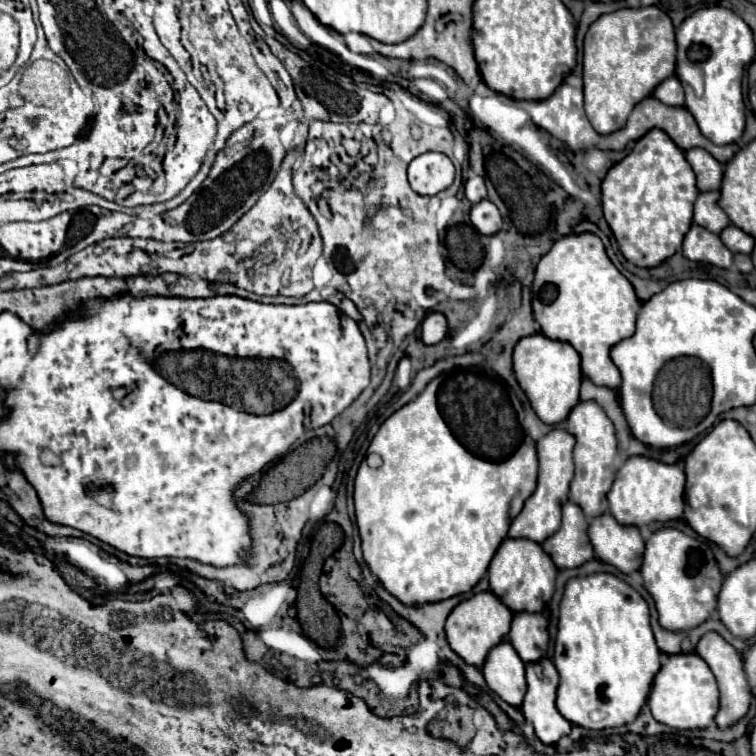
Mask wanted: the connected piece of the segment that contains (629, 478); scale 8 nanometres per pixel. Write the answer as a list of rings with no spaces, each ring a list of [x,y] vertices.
[[[633,455],[617,471],[615,483],[607,495],[611,515],[619,523],[627,523],[627,525],[635,525],[635,527],[649,525],[653,521],[679,519],[683,515],[683,507],[685,507],[683,487],[685,487],[685,471],[679,463],[667,465],[657,459]]]

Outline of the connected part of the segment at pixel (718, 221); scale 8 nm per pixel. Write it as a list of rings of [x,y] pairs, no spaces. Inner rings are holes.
[[[719,191],[699,193],[699,197],[695,201],[693,221],[699,223],[701,227],[707,227],[711,233],[719,233],[719,231],[723,231],[723,227],[729,225],[729,219],[727,219],[725,211],[717,205],[717,201],[719,201]]]

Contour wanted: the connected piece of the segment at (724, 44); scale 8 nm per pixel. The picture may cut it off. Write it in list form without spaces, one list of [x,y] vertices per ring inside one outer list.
[[[703,7],[689,15],[677,29],[677,63],[693,65],[705,75],[705,93],[697,97],[685,85],[685,107],[695,117],[701,133],[715,145],[735,143],[745,131],[745,103],[741,81],[745,67],[755,57],[755,43],[749,25],[725,7]]]

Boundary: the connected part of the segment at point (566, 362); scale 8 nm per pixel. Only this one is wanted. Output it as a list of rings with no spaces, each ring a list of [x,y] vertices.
[[[541,333],[527,335],[515,345],[513,371],[521,389],[531,401],[533,411],[547,425],[561,423],[569,415],[571,407],[579,403],[579,383],[583,377],[581,357],[571,343],[553,341]]]

